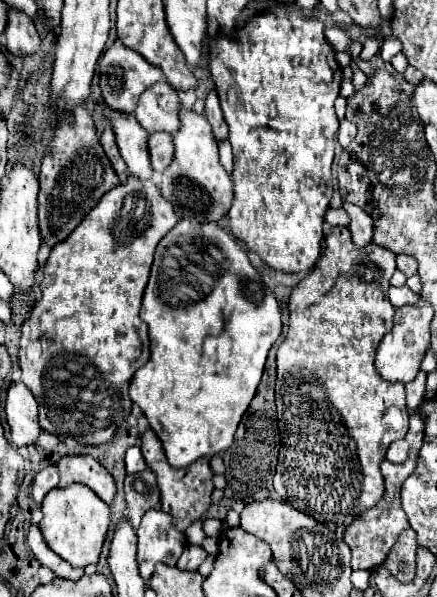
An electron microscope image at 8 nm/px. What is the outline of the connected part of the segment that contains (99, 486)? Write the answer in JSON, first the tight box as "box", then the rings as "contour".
{"box":[57,455,117,505],"contour":[[[67,455],[67,457],[61,457],[57,467],[59,467],[59,475],[61,475],[59,487],[67,487],[71,483],[83,483],[83,485],[91,487],[107,505],[113,503],[115,493],[117,493],[115,479],[91,455]]]}

